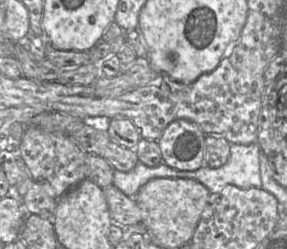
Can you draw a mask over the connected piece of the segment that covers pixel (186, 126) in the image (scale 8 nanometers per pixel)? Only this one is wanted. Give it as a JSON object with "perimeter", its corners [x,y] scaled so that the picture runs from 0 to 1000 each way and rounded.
{"perimeter":[[[613,478],[547,566],[568,655],[638,687],[676,687],[711,663],[718,538],[652,478]]]}

